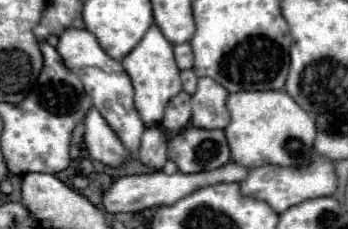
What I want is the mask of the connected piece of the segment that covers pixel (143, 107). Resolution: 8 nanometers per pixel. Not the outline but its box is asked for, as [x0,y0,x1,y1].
[123,25,181,125]

